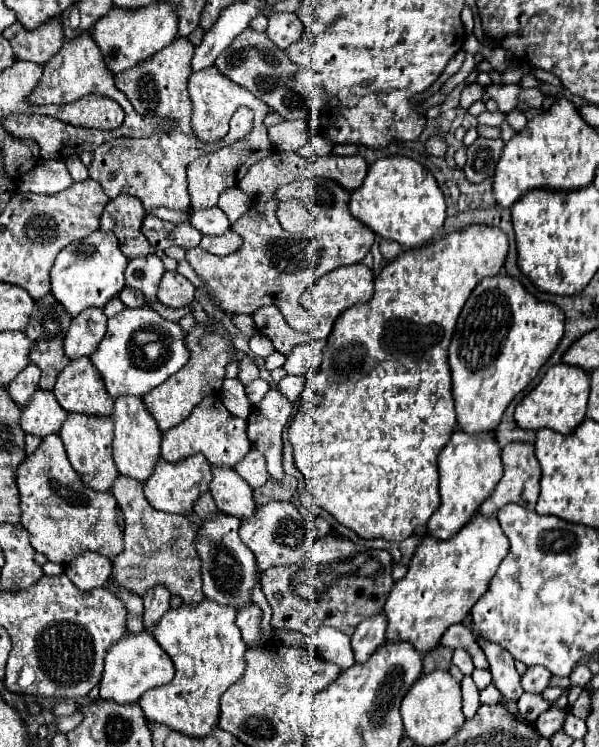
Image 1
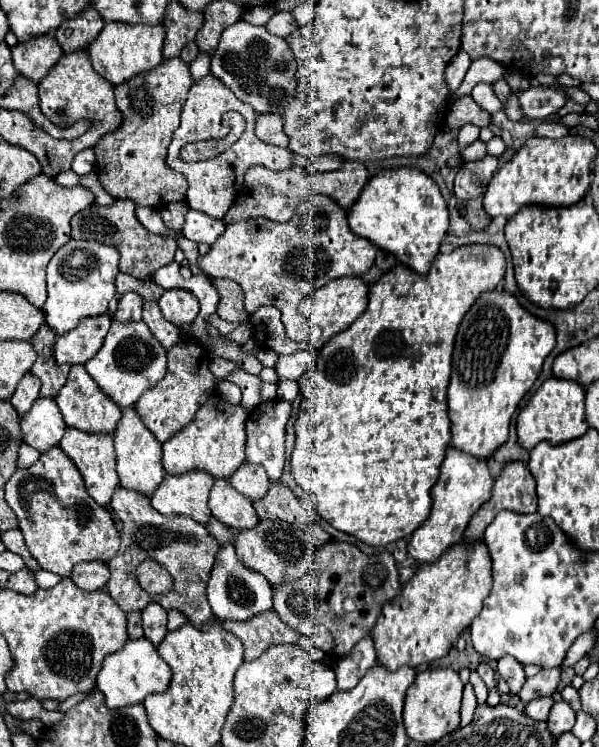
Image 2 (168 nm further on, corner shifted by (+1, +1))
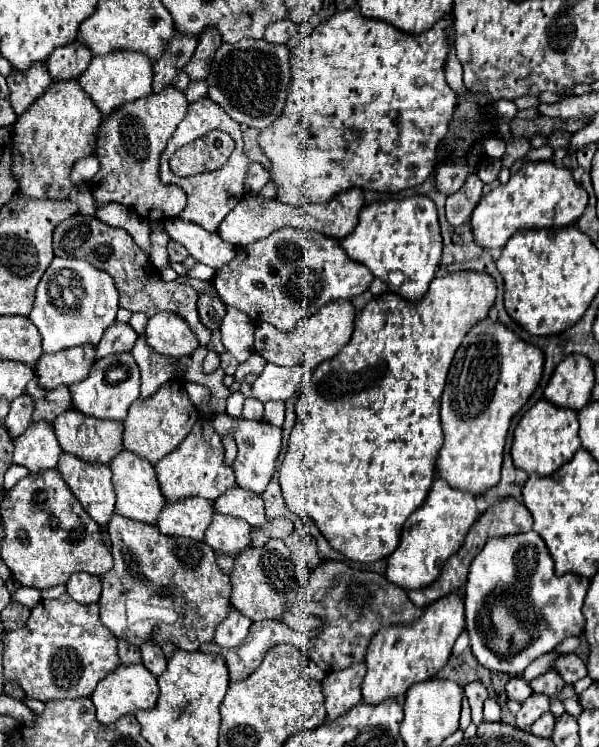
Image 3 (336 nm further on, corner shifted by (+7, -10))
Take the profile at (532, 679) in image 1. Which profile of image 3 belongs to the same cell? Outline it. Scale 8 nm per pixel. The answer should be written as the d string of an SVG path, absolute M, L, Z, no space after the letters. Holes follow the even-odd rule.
M532 694L530 698L526 698L516 714L516 726L518 728L530 728L530 724L534 720L538 720L542 714L546 714L550 710L550 696L546 694Z

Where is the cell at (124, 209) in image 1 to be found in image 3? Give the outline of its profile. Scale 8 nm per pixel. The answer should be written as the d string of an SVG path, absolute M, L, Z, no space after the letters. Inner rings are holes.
M74 214L72 218L58 224L58 228L54 230L54 254L66 256L66 258L90 260L96 268L108 272L114 278L116 288L120 292L122 308L130 312L144 312L148 316L154 316L162 310L176 312L188 322L188 326L198 336L202 346L210 342L210 330L204 328L204 324L200 322L198 310L196 310L198 292L192 286L186 286L180 282L172 282L172 284L164 282L160 278L160 272L156 272L156 268L152 266L148 254L134 242L134 238L126 230L112 228L94 216ZM154 280L158 280L158 292L154 288Z

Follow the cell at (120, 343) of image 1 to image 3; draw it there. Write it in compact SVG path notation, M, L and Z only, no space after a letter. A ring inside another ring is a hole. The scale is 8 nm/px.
M120 352L120 354L96 358L88 378L70 386L70 392L76 410L96 418L124 420L128 416L130 404L140 398L140 368L134 362L132 352Z

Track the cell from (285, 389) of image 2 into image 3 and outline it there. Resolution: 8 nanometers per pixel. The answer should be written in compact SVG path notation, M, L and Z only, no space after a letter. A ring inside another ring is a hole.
M266 402L266 412L264 412L264 420L276 426L282 426L284 422L284 402Z

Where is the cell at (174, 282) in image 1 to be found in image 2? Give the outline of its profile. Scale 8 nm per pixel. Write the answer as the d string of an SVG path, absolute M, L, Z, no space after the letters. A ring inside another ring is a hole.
M168 289L158 301L158 307L166 321L174 323L176 327L190 325L198 315L198 301L192 293L182 289Z

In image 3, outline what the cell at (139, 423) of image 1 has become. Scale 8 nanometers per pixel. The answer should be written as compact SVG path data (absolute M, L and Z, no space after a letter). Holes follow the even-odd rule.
M122 450L112 458L110 470L112 470L114 492L116 492L116 512L126 518L138 520L138 522L148 522L148 524L154 522L156 524L156 518L158 518L162 506L166 504L166 500L160 492L154 466L148 460L140 458L138 454Z

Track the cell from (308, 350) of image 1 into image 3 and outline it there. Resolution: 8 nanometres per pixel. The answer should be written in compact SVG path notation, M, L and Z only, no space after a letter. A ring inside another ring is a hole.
M266 364L258 380L252 384L252 394L262 402L288 400L302 382L302 376L304 376L304 368L298 366L284 368L276 364Z

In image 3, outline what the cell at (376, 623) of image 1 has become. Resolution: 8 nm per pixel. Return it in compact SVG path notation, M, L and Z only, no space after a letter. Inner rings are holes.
M358 662L352 664L350 668L330 672L322 680L322 690L324 690L324 706L326 706L326 718L334 720L340 714L348 712L352 706L356 706L362 700L362 690L360 684L366 674L366 664Z

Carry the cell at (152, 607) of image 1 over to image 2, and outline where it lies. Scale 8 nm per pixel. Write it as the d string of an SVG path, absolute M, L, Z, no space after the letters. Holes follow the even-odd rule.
M148 603L148 607L142 611L142 625L144 625L144 637L152 641L154 645L160 645L166 629L166 609L160 603Z

